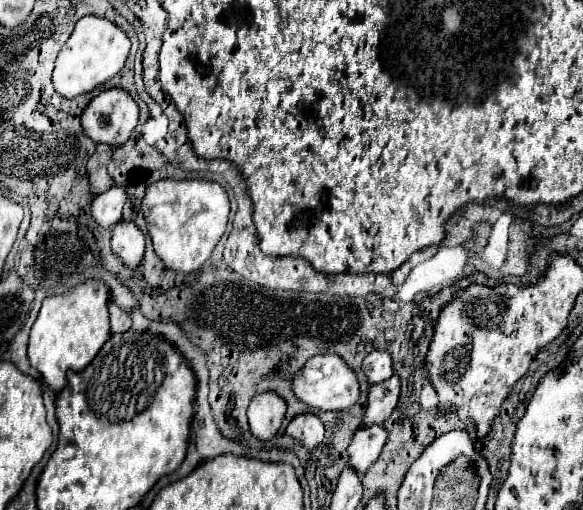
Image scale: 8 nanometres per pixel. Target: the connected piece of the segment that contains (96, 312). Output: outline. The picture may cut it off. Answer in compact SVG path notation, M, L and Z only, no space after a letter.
M85 280L61 296L47 296L29 334L29 362L37 368L51 390L65 386L67 370L83 370L109 338L109 290L103 280Z

